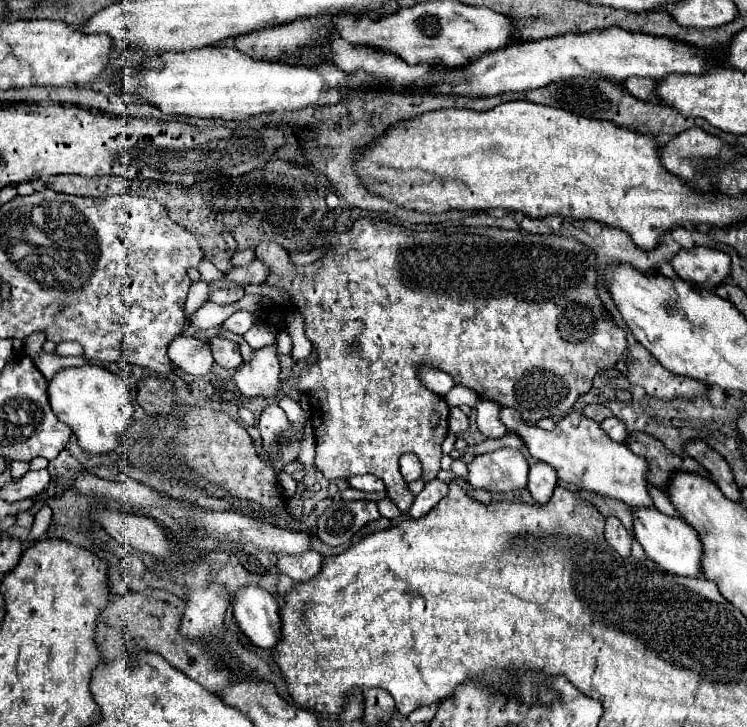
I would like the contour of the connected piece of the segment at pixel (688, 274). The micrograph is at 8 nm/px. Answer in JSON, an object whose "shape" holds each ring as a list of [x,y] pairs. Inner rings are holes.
{"shape":[[[711,247],[681,249],[673,259],[675,273],[695,287],[715,289],[731,273],[731,259],[727,253]]]}

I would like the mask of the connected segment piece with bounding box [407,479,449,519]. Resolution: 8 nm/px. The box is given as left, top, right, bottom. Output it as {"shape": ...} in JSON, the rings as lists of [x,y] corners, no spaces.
{"shape":[[[439,479],[429,481],[429,483],[425,485],[425,489],[423,489],[419,495],[415,495],[413,505],[409,507],[407,515],[413,517],[413,519],[423,517],[425,513],[429,513],[429,511],[441,501],[441,497],[445,497],[445,491],[447,491],[447,489],[449,489],[447,483],[443,483],[443,481],[439,481]]]}

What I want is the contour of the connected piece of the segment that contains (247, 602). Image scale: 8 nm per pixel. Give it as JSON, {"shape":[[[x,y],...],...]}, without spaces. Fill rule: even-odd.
{"shape":[[[257,585],[241,587],[233,595],[233,617],[243,635],[257,647],[271,649],[281,637],[277,599]]]}

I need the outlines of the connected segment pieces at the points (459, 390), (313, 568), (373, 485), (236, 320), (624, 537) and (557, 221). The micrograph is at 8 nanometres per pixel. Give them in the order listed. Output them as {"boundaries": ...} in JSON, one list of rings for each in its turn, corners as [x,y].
{"boundaries":[[[[455,385],[447,395],[445,395],[445,401],[449,407],[459,407],[459,405],[469,405],[469,407],[475,407],[477,403],[477,393],[467,389],[467,387],[459,387]]],[[[307,549],[297,555],[287,555],[287,553],[277,553],[277,569],[283,575],[289,575],[295,583],[309,581],[315,577],[321,569],[323,555],[319,555],[313,549]]],[[[355,475],[355,477],[351,477],[347,483],[349,483],[349,487],[359,489],[359,491],[367,491],[367,493],[385,491],[383,481],[381,481],[379,477],[375,477],[375,475]]],[[[235,311],[227,321],[223,321],[223,329],[235,333],[235,335],[245,335],[253,325],[253,315],[247,311]]],[[[607,517],[605,539],[621,557],[629,557],[631,555],[633,535],[625,531],[625,527],[621,525],[621,521],[617,521],[617,517]]],[[[551,215],[551,217],[543,217],[543,219],[525,217],[521,221],[521,229],[529,231],[529,233],[555,233],[555,231],[559,231],[561,223],[563,223],[561,215]]]]}

